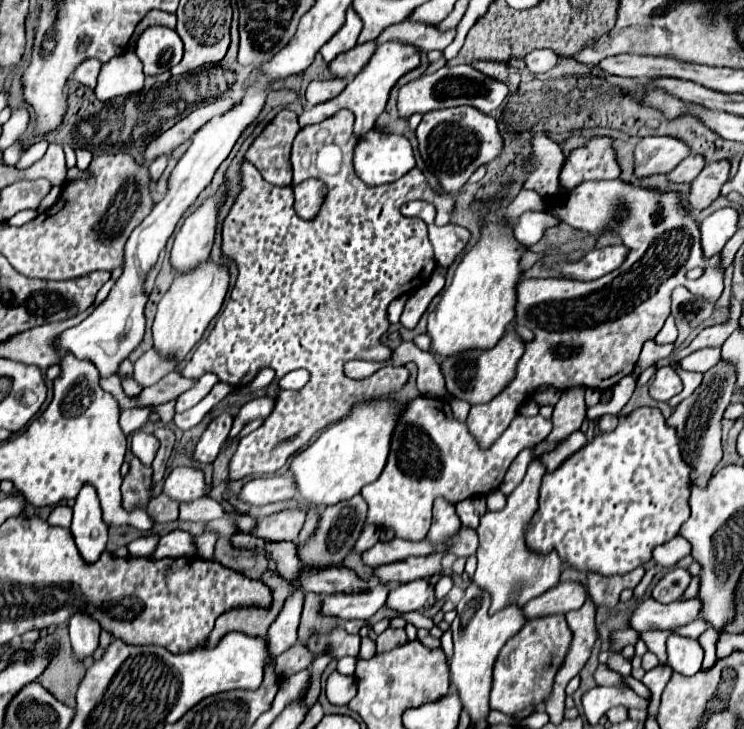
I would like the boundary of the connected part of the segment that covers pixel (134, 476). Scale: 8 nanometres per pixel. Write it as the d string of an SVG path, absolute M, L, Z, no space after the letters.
M138 458L130 460L130 472L122 482L122 506L126 510L136 508L136 504L146 504L150 498L152 468L144 466Z

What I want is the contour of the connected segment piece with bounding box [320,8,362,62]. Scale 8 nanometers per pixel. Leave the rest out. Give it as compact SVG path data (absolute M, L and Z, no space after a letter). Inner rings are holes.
M348 8L344 26L320 48L320 54L324 56L324 60L326 60L326 62L332 62L332 58L336 58L338 54L348 52L350 48L354 48L360 30L362 30L362 20L360 20L360 16L358 16L352 8Z

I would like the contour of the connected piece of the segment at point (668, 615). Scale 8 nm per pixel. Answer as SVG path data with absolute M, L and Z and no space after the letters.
M654 598L642 600L636 610L632 612L628 624L636 632L644 630L674 630L698 618L700 614L700 600L676 600L672 604L660 604Z

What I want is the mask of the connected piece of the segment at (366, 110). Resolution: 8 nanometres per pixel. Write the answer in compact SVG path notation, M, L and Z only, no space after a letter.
M390 40L390 42L384 42L376 48L372 60L368 62L368 68L364 68L346 88L342 94L338 94L336 98L328 100L328 102L322 102L322 104L316 104L312 108L306 108L298 122L300 122L300 128L306 128L308 124L320 124L322 120L334 116L338 110L346 108L350 110L356 120L354 120L354 134L356 136L364 136L366 132L370 132L374 128L374 122L376 122L376 116L384 112L386 108L386 102L390 98L390 90L394 88L394 84L404 76L408 74L410 70L418 68L420 66L420 50L412 44L404 44L400 40Z

